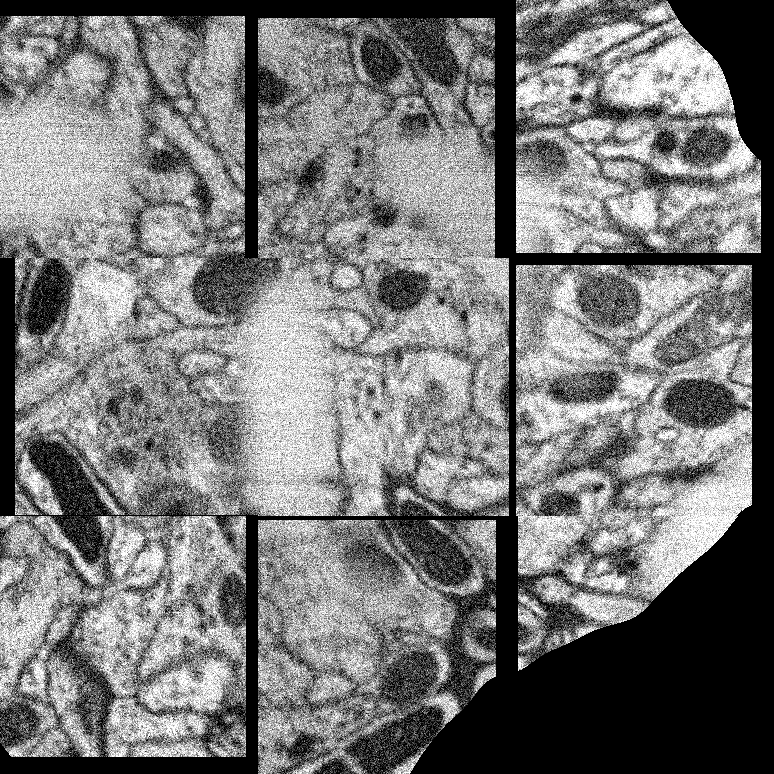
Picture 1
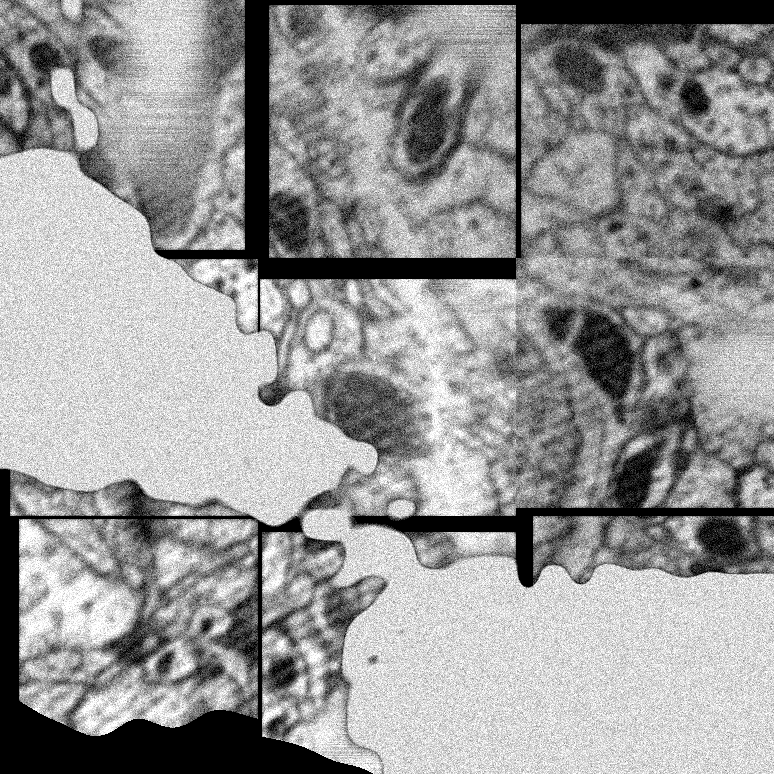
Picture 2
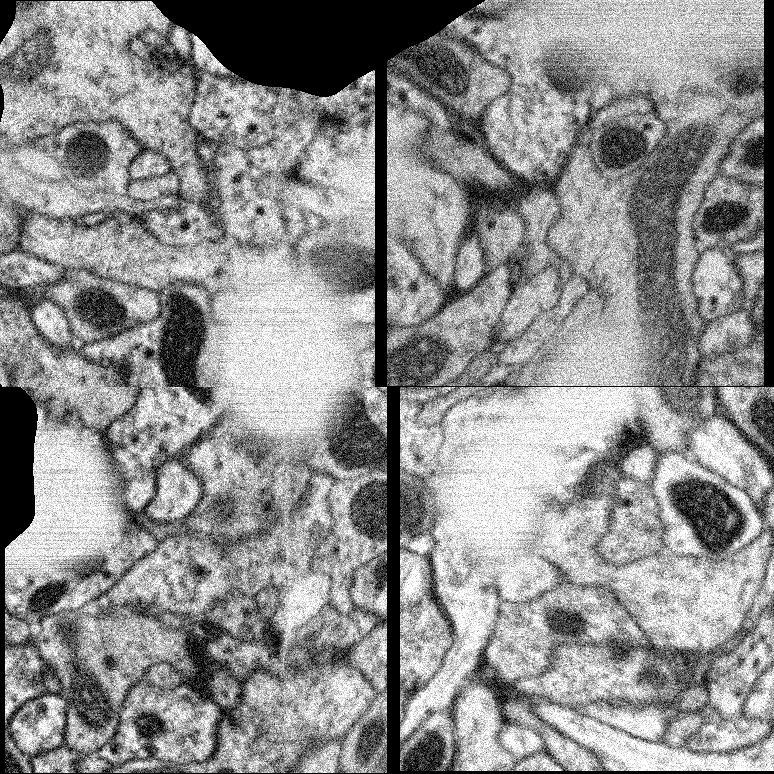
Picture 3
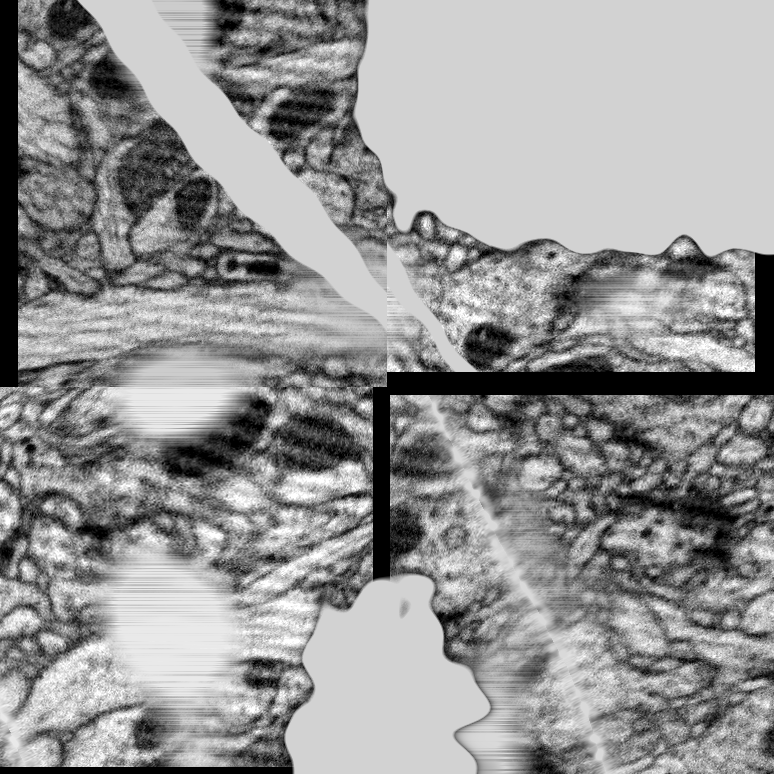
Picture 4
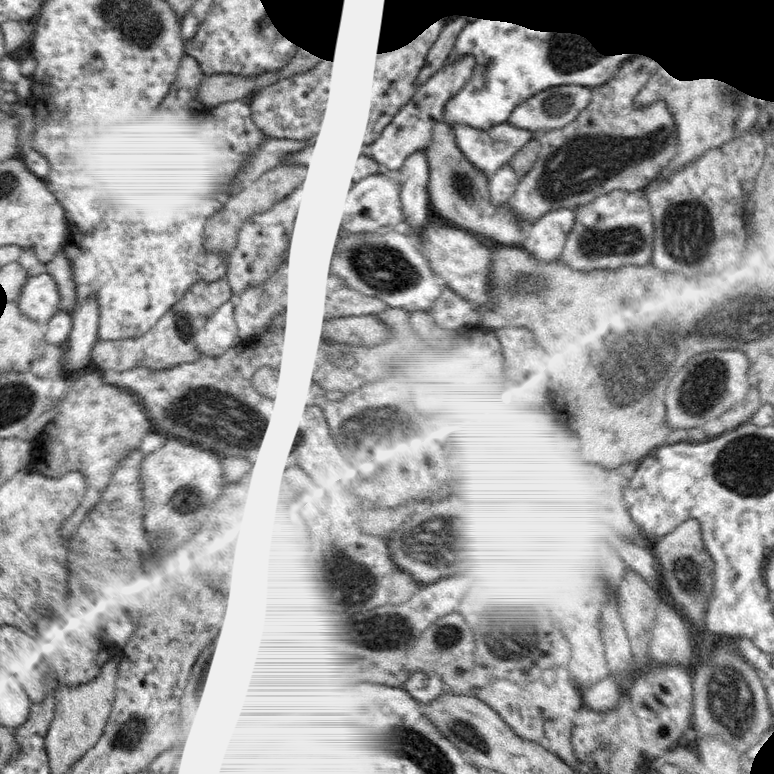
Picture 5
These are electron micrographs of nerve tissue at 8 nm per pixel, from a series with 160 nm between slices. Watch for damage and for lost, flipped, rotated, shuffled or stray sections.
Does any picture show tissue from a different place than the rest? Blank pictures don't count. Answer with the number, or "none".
4

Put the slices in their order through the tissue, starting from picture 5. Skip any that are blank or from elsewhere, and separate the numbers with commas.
5, 3, 2, 1

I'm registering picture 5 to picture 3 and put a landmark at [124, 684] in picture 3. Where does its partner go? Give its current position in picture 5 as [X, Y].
[28, 736]

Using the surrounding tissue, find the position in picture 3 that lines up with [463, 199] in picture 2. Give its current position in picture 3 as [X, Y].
[425, 270]

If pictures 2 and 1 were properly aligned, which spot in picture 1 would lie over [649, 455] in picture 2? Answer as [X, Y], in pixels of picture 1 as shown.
[79, 485]

